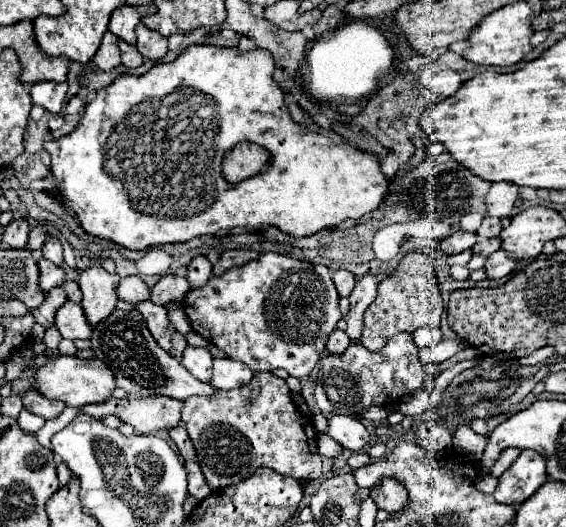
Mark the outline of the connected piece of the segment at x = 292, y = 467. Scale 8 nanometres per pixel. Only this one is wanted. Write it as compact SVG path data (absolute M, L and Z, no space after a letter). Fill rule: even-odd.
M270 371L254 373L252 381L238 389L230 389L230 391L216 389L214 397L188 397L182 407L182 425L194 443L196 457L206 477L206 483L214 491L248 479L260 467L270 467L276 473L282 473L300 481L318 479L322 475L322 459L316 445L316 431L298 413L286 381L278 379Z

